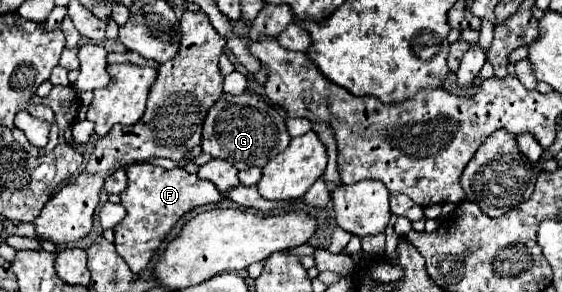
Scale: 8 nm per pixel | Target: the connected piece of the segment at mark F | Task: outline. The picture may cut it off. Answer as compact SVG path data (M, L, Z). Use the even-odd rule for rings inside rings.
M138 162L130 164L126 168L126 174L128 186L120 194L122 206L126 208L126 218L114 226L114 244L116 252L126 260L130 270L134 274L140 274L148 266L154 250L160 246L164 236L172 230L184 212L194 210L202 204L216 204L222 200L222 194L212 182L200 180L196 174L188 174L184 168L164 170L148 162Z

